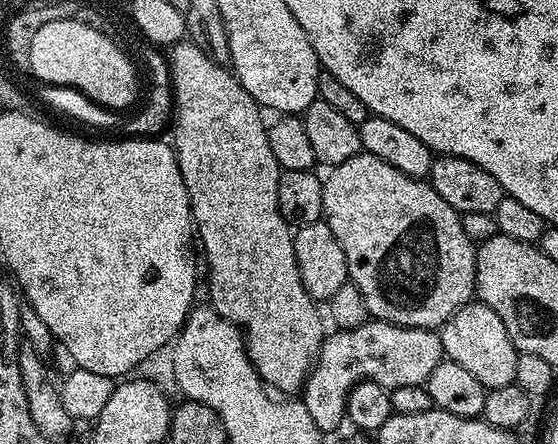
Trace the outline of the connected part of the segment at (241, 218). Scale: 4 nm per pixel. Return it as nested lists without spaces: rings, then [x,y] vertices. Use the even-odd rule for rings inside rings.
[[[176,42],[167,57],[175,107],[171,145],[187,188],[195,238],[204,265],[209,265],[208,301],[216,314],[234,322],[244,334],[247,356],[266,387],[282,390],[285,396],[296,395],[293,393],[304,387],[317,365],[327,329],[322,311],[317,311],[318,303],[303,288],[303,280],[299,280],[294,231],[279,212],[279,180],[283,171],[275,160],[275,152],[271,152],[267,122],[261,119],[262,107],[242,88],[232,69],[211,60],[194,42]]]

